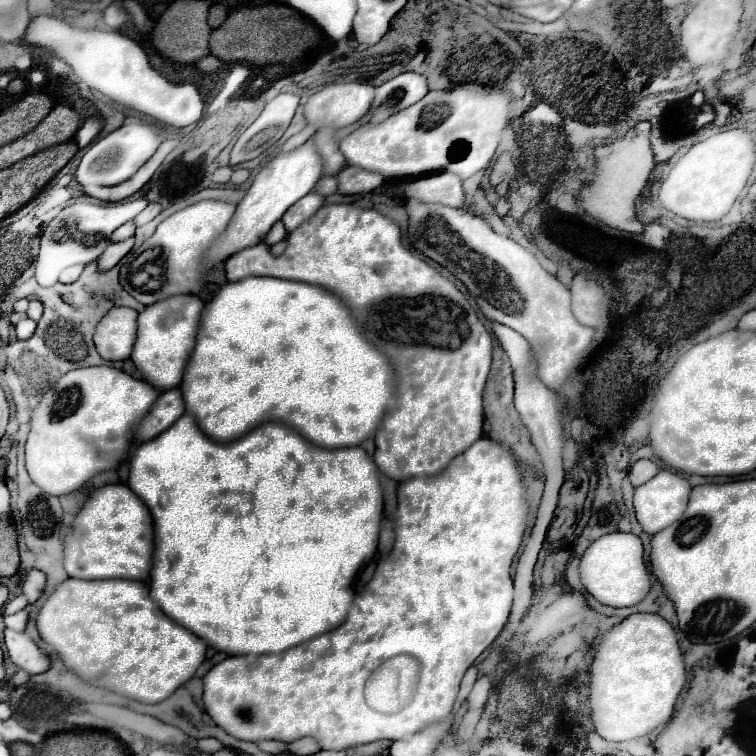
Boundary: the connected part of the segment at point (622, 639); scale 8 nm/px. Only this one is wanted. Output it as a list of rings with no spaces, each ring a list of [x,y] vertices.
[[[632,614],[608,630],[590,664],[588,708],[594,730],[612,742],[624,742],[664,728],[686,684],[682,652],[674,628],[658,614]]]

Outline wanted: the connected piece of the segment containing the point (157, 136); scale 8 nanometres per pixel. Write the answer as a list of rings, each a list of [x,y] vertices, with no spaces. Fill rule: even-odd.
[[[132,122],[124,124],[118,130],[110,132],[102,140],[90,144],[86,154],[82,156],[82,162],[76,170],[76,180],[86,186],[86,184],[96,184],[96,186],[116,186],[124,180],[128,180],[146,160],[156,152],[164,136],[156,130],[156,126],[146,124],[146,122]]]

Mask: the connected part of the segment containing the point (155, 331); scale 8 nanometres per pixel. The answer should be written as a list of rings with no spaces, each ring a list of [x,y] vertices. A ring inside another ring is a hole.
[[[180,294],[146,306],[138,314],[138,332],[130,360],[140,372],[142,380],[160,392],[178,388],[188,352],[192,352],[192,340],[196,340],[196,320],[200,318],[204,304],[198,296]]]

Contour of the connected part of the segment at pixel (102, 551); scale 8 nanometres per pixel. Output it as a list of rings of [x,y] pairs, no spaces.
[[[124,484],[94,490],[64,538],[64,570],[70,578],[132,578],[146,580],[152,560],[152,516],[140,498]]]

